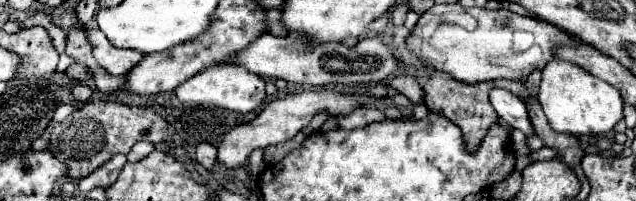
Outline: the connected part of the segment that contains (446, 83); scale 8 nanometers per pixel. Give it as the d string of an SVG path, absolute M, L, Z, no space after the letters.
M437 70L437 72L433 72L429 76L429 82L423 86L425 106L431 112L443 114L453 124L457 124L461 128L461 134L463 134L467 150L477 150L479 144L481 144L481 140L483 140L483 136L487 134L487 128L491 128L491 124L497 124L497 114L495 114L495 110L491 108L491 102L489 102L489 90L491 88L505 88L505 90L511 90L513 94L517 94L519 98L525 100L527 96L537 96L537 92L539 92L539 80L541 80L541 70L533 70L529 74L527 82L499 78L499 80L485 80L481 84L463 84L463 82L457 82L455 78L447 76L445 72Z

